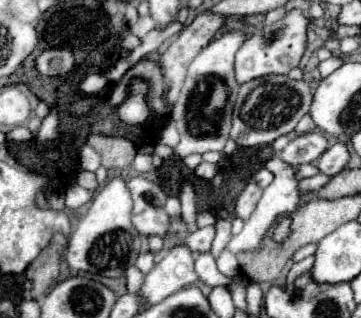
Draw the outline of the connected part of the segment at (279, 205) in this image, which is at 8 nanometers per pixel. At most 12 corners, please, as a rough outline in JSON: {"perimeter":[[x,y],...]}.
{"perimeter":[[278,156],[274,174],[242,232],[228,242],[232,254],[260,250],[280,216],[304,202],[296,168]]}

